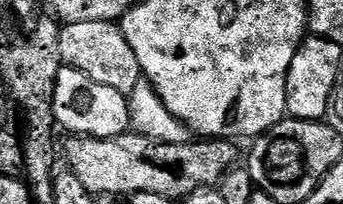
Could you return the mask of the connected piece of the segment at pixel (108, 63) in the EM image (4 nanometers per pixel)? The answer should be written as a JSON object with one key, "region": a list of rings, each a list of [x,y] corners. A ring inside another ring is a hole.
{"region":[[[114,21],[63,25],[59,31],[59,59],[66,68],[85,71],[89,79],[125,94],[131,93],[133,87],[144,80],[141,63],[137,63],[129,39],[125,39],[122,28]]]}

